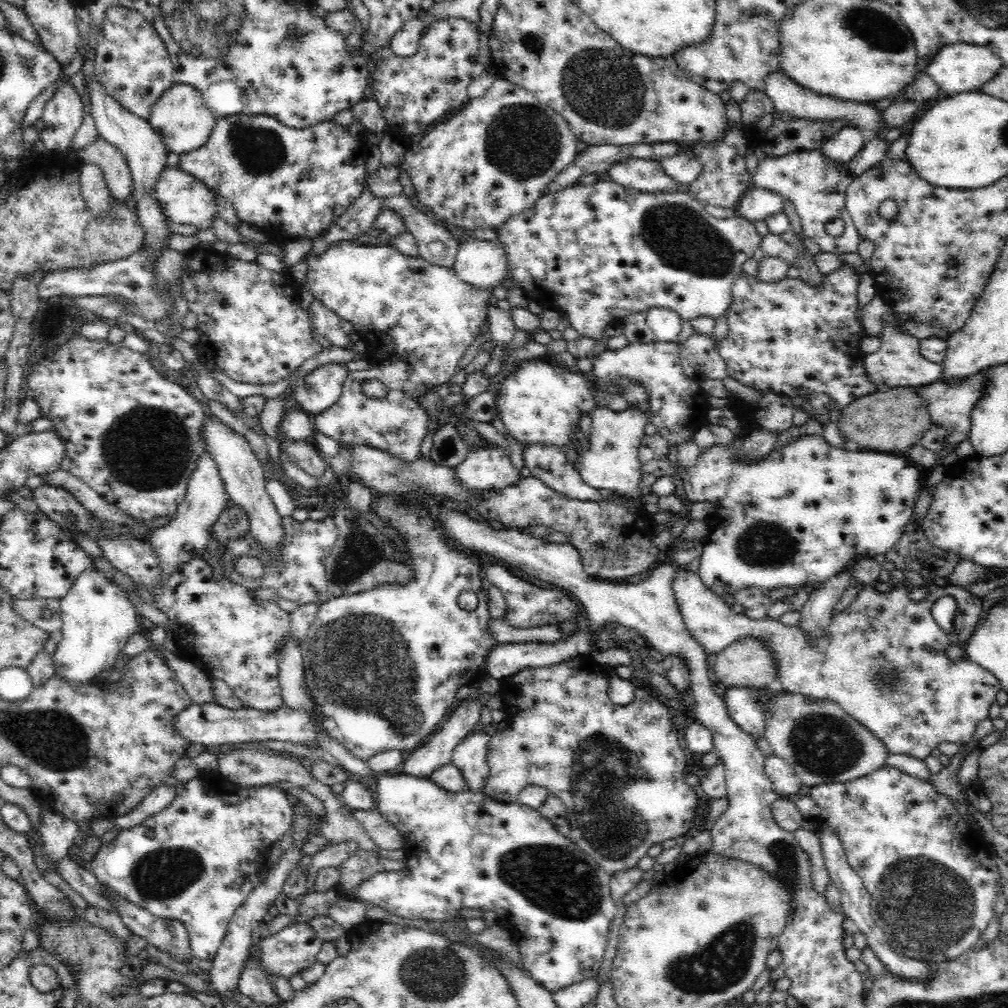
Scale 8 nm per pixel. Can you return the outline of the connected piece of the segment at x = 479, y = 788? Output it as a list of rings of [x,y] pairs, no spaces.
[[[472,733],[461,739],[460,744],[456,745],[451,756],[451,763],[461,772],[462,778],[466,783],[466,788],[472,793],[483,792],[485,780],[489,777],[489,768],[487,767],[487,746],[490,742],[490,736],[484,733]]]

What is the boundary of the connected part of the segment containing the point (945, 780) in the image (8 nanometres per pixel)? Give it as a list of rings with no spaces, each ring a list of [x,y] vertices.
[[[968,744],[959,745],[958,752],[951,758],[951,762],[948,766],[938,772],[938,774],[932,774],[932,780],[928,780],[928,783],[932,783],[932,787],[936,787],[936,790],[941,794],[947,796],[950,800],[957,799],[965,804],[965,797],[961,793],[962,784],[958,782],[956,778],[956,771],[962,766],[964,759],[971,753],[968,749]]]

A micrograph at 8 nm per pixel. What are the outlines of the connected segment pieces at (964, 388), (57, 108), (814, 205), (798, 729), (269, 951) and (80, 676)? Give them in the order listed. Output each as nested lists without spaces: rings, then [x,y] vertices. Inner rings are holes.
[[[982,373],[981,375],[970,375],[968,379],[962,379],[961,381],[944,383],[938,380],[928,385],[913,388],[917,392],[917,396],[920,396],[921,400],[924,400],[925,408],[928,409],[931,421],[953,430],[947,442],[946,461],[955,459],[954,450],[956,446],[969,437],[970,415],[972,414],[972,410],[974,410],[974,406],[976,406],[977,400],[981,398],[981,390],[984,386],[985,378]]]
[[[66,84],[54,93],[54,97],[46,104],[41,120],[43,129],[40,129],[39,140],[48,148],[49,152],[55,151],[58,154],[60,151],[65,151],[71,146],[72,138],[76,134],[76,130],[80,128],[80,123],[83,122],[84,110],[83,102],[74,90],[73,86]]]
[[[869,137],[858,154],[841,165],[826,159],[819,149],[796,151],[779,157],[761,155],[756,172],[751,175],[751,187],[759,187],[784,195],[795,207],[804,234],[812,238],[818,244],[817,246],[820,246],[821,251],[835,255],[842,252],[858,252],[861,238],[846,208],[846,191],[854,179],[859,178],[866,170],[882,160],[887,146],[883,137]],[[833,218],[844,220],[845,229],[842,236],[832,237],[824,231],[826,221]]]
[[[780,691],[768,704],[770,716],[766,720],[765,738],[770,743],[774,755],[785,760],[805,786],[813,787],[830,782],[848,782],[884,766],[887,752],[884,745],[855,718],[846,714],[839,704],[829,700],[811,700],[800,694]]]
[[[306,922],[263,935],[258,942],[261,948],[260,968],[264,974],[280,972],[284,976],[302,972],[314,964],[323,941]]]
[[[84,571],[59,602],[61,630],[51,656],[54,673],[68,684],[93,684],[102,673],[115,667],[126,642],[138,632],[134,610],[126,594],[98,572]]]

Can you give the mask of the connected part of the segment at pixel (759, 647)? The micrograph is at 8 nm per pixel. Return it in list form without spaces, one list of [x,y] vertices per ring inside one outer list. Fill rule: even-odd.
[[[740,638],[716,655],[712,669],[715,684],[721,686],[777,686],[777,666],[768,647],[755,638]]]

